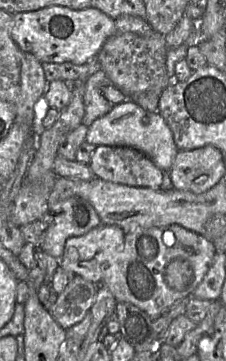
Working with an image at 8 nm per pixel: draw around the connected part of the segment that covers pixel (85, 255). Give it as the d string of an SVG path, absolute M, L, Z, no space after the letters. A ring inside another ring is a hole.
M100 224L81 236L68 238L63 255L61 258L56 259L58 259L58 265L66 271L79 275L94 284L106 286L113 294L116 302L131 303L128 300L118 298L112 287L111 278L107 276L109 266L114 263L118 255L123 251L124 242L125 233L119 226Z

